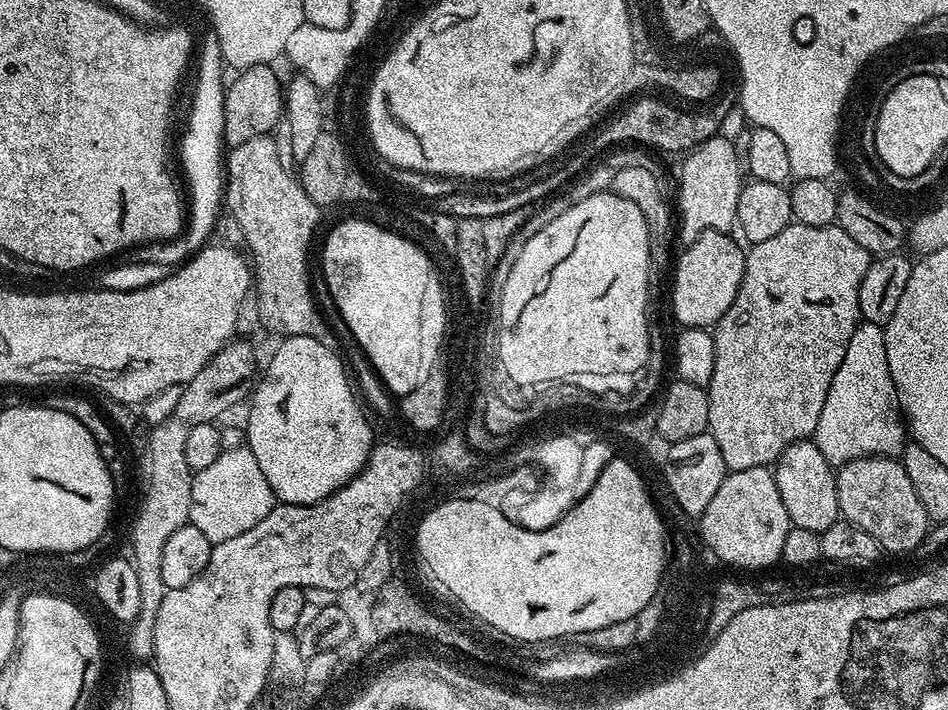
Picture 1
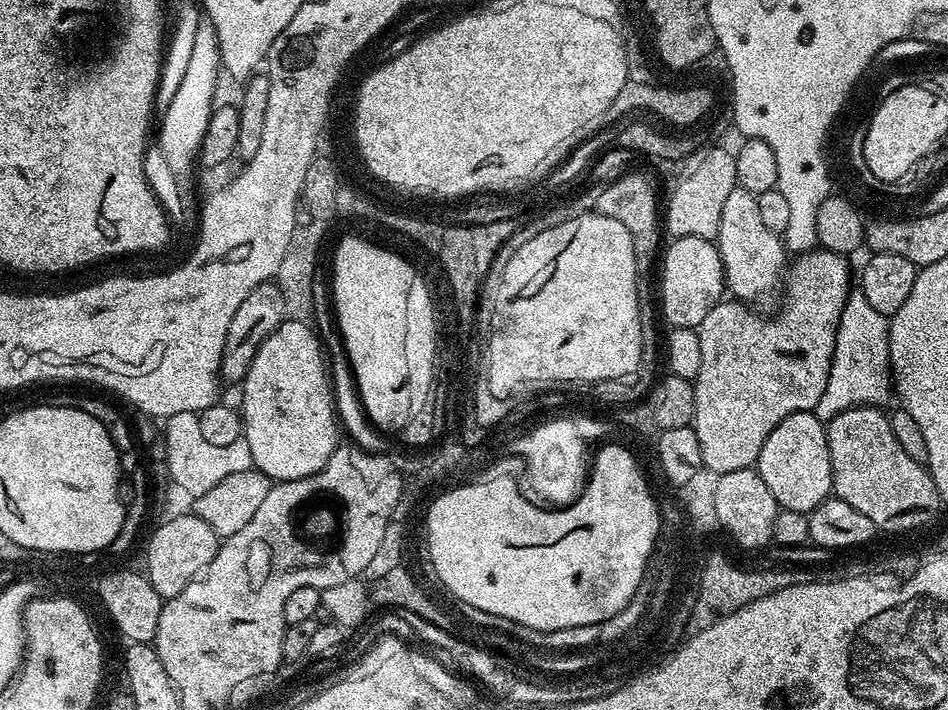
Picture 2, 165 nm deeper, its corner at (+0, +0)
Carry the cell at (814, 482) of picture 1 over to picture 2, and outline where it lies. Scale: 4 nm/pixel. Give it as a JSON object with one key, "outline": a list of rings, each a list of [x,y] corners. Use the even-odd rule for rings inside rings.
{"outline":[[[815,411],[799,412],[790,414],[790,418],[782,418],[782,422],[770,430],[770,438],[762,442],[762,450],[754,467],[781,509],[805,514],[813,512],[833,495],[830,446],[825,421],[819,420]]]}

